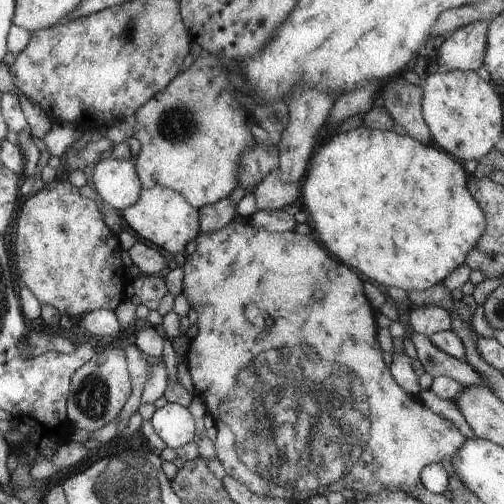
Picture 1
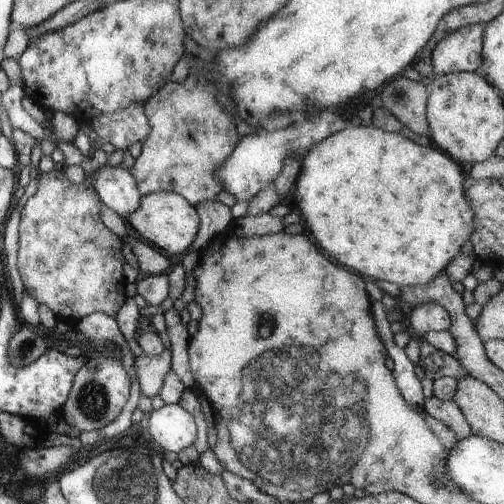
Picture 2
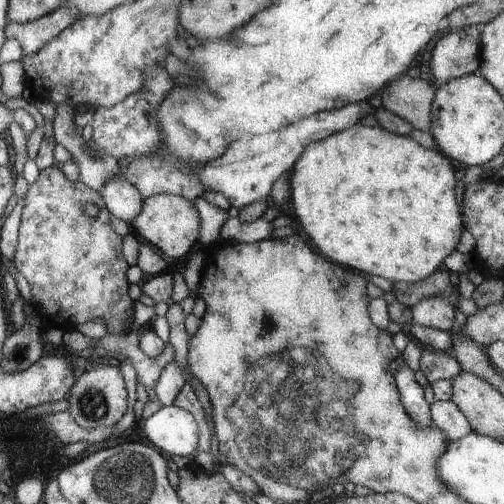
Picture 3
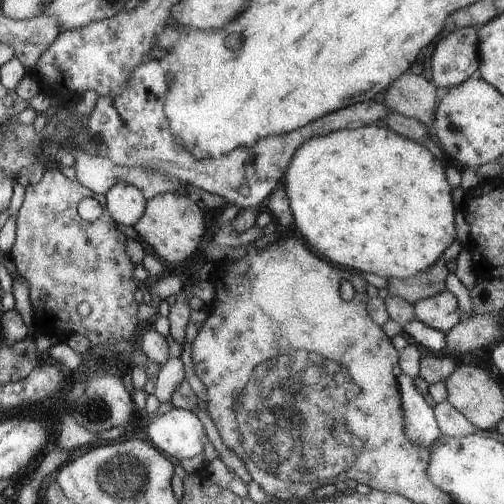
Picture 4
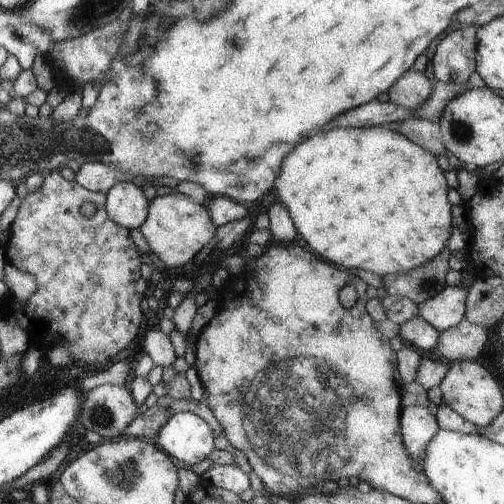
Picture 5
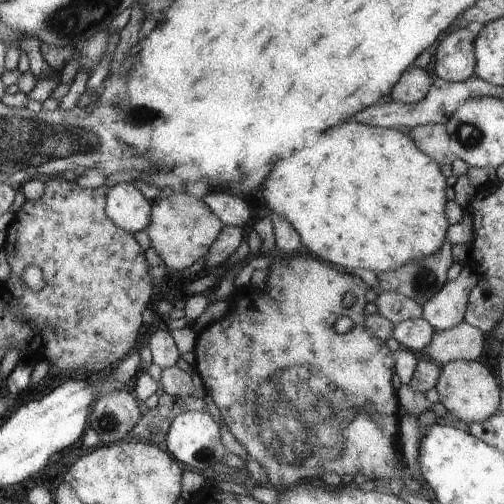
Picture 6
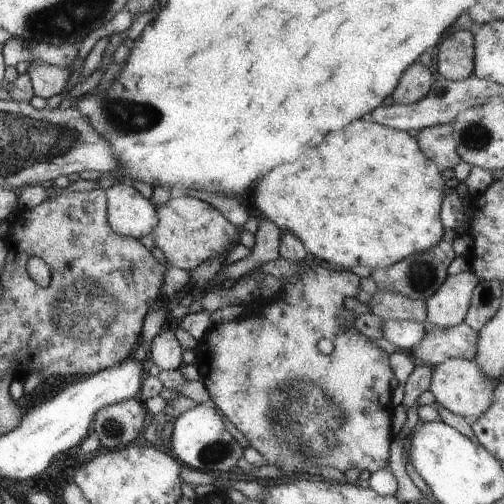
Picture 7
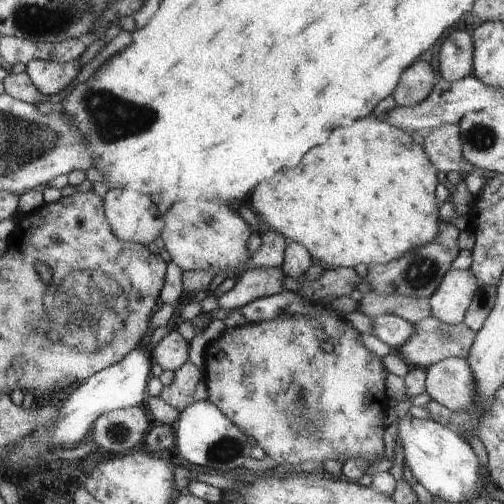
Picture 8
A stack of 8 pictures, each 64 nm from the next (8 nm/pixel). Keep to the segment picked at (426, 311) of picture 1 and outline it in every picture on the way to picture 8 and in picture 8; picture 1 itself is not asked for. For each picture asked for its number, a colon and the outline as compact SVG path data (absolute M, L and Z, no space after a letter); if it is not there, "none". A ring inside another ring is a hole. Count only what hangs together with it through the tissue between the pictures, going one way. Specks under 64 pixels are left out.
2: M419 304L409 314L409 324L415 334L425 336L427 332L443 332L449 330L449 314L439 304Z
3: M441 298L419 300L419 304L411 308L411 324L429 330L449 332L453 324L453 308Z
4: M437 292L431 298L423 298L419 302L413 304L415 310L415 320L423 322L429 328L441 330L443 334L447 334L449 330L453 330L453 326L457 326L457 322L461 322L465 318L465 314L461 312L455 294L451 292Z
5: M475 276L463 280L465 288L457 286L445 286L441 292L435 292L429 298L423 298L417 302L417 316L423 318L429 326L433 326L439 332L445 332L457 322L465 318L465 296L467 288L475 282Z
6: M463 266L459 276L433 294L429 300L421 302L421 318L437 330L451 330L463 322L467 310L467 296L471 288L479 282L477 274L469 266Z
7: M469 268L457 276L447 274L445 282L437 286L437 290L425 300L425 324L439 328L453 328L463 324L477 282L479 278Z
8: M449 270L437 290L427 298L431 316L445 326L461 324L477 288L479 284L471 270Z

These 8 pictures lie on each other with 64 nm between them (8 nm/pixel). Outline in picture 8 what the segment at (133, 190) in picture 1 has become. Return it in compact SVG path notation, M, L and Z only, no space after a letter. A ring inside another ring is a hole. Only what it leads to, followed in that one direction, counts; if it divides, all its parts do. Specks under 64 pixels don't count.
M111 188L105 192L103 200L103 214L111 226L111 232L125 242L147 246L147 242L155 240L165 228L165 220L149 196L133 190Z

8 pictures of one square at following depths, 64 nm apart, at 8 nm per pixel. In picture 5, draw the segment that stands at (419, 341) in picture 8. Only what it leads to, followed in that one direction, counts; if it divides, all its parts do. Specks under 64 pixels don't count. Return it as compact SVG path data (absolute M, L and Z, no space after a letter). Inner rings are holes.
M467 318L457 322L457 326L439 334L435 352L451 362L463 362L475 358L485 342L487 342L487 328L479 324L471 324Z

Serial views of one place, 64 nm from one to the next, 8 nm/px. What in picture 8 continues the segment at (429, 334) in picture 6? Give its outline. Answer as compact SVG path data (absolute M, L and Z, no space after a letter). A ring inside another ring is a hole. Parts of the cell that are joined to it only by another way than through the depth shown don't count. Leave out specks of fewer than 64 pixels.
M379 316L373 320L373 336L377 336L383 344L395 348L405 346L415 334L415 326L399 316Z

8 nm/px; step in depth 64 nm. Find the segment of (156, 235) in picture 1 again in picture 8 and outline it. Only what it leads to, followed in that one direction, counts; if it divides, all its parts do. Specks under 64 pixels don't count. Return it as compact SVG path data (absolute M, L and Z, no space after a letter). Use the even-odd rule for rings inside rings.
M173 202L167 212L163 212L165 228L159 234L163 240L163 250L171 256L171 262L177 264L183 272L219 272L221 268L229 270L229 278L235 280L233 270L239 268L251 252L245 250L247 238L253 234L249 232L247 224L235 214L227 204L213 204L213 202Z

